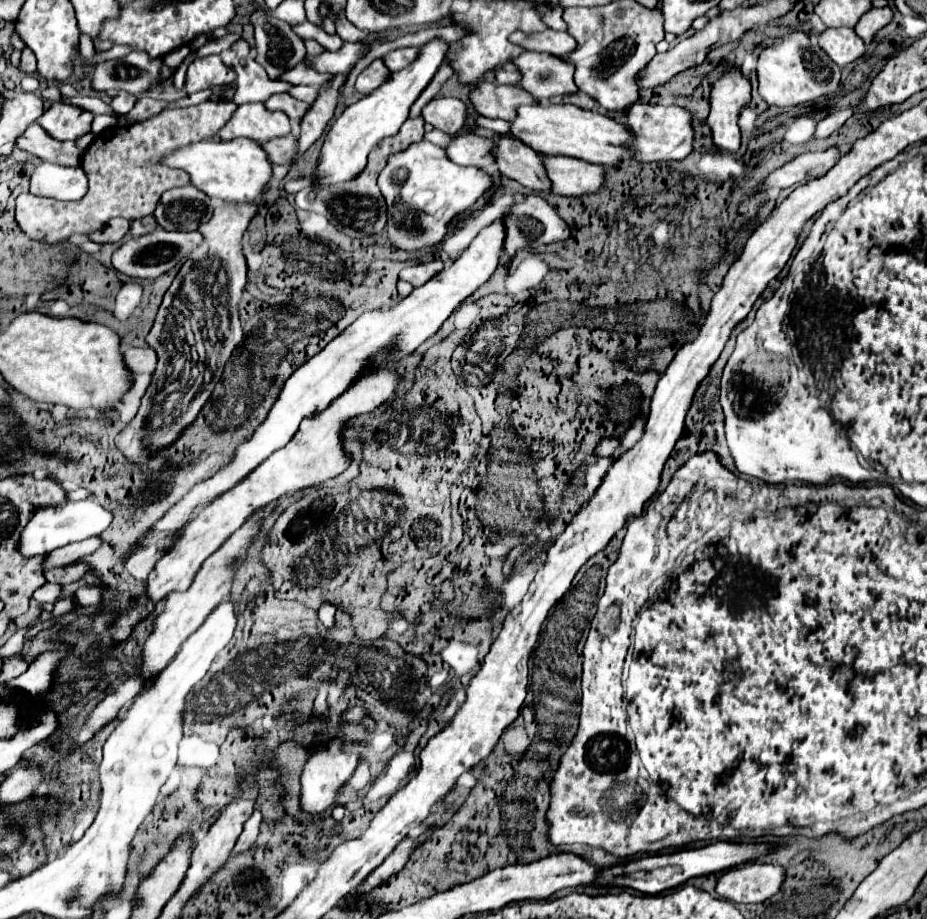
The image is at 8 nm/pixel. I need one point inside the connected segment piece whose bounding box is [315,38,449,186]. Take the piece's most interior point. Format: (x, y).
(379, 114)

